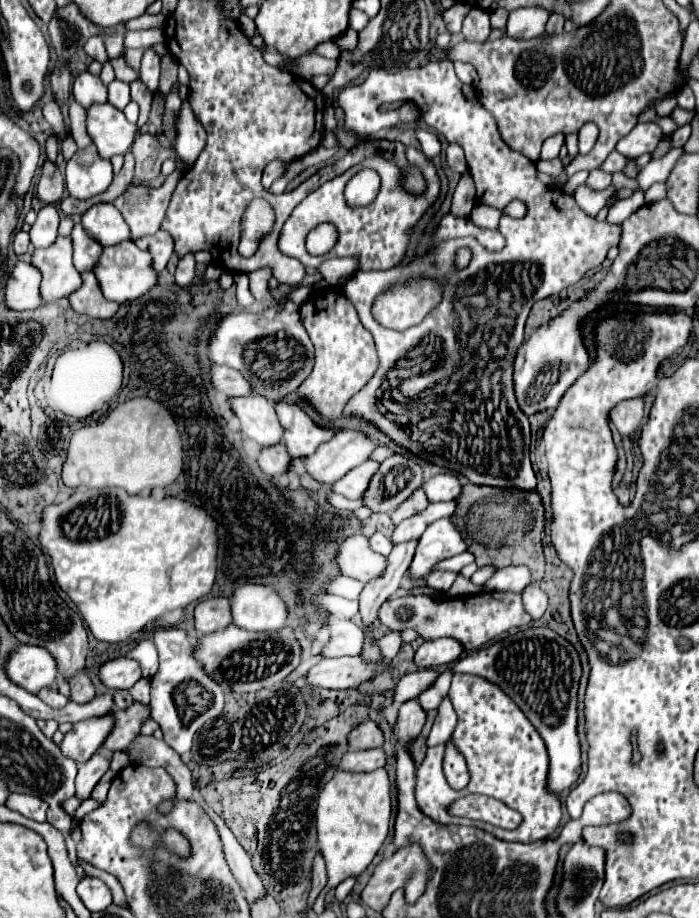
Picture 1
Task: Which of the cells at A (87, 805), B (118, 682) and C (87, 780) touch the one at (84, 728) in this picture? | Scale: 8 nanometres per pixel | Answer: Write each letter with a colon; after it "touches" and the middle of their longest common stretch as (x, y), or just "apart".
A: apart
B: apart
C: touches (89, 758)

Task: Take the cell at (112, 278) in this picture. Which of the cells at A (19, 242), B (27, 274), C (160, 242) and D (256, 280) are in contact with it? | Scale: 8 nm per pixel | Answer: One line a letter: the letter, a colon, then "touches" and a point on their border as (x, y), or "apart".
A: apart
B: apart
C: touches (148, 254)
D: apart

